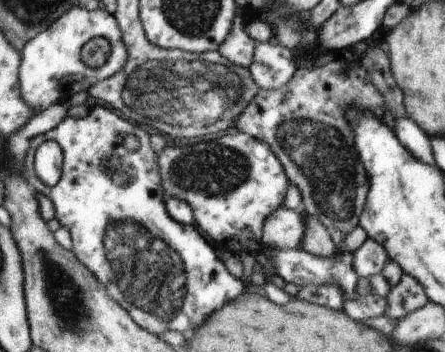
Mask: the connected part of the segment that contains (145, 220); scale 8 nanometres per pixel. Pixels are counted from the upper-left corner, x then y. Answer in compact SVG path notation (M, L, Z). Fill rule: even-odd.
M92 106L83 119L66 116L53 129L34 136L28 142L28 147L22 160L23 175L33 181L32 189L41 185L41 196L51 201L55 220L59 226L67 229L71 237L73 253L77 253L77 257L81 257L81 261L85 261L85 265L93 269L97 277L101 277L101 285L109 289L109 297L113 297L113 301L117 301L117 305L121 305L123 310L133 313L133 321L137 321L137 325L157 335L169 329L179 329L181 333L185 333L191 327L203 323L213 309L219 309L225 301L231 301L241 293L241 281L227 273L223 263L215 257L213 249L205 243L207 239L199 239L199 232L195 227L181 226L167 213L167 207L164 206L165 195L161 190L158 168L155 165L155 153L151 151L149 135L143 133L143 129L119 119L114 111L109 111L105 106ZM127 135L137 138L139 147L135 151L127 151L123 147L123 140ZM48 140L55 141L63 154L60 177L53 186L43 185L35 176L33 166L34 152L41 143Z

